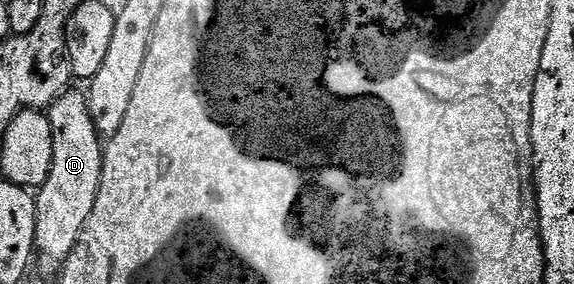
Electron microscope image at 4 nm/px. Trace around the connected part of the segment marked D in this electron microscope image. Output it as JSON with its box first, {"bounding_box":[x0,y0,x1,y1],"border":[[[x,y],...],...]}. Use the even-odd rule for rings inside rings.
{"bounding_box":[34,91,104,267],"border":[[[73,91],[60,94],[48,106],[48,116],[52,127],[52,167],[48,171],[48,179],[36,193],[38,214],[34,247],[44,264],[58,267],[68,259],[82,230],[78,223],[62,225],[62,217],[68,216],[70,209],[74,208],[89,211],[96,203],[96,195],[100,191],[104,141],[90,114],[87,94],[86,97]]]}

